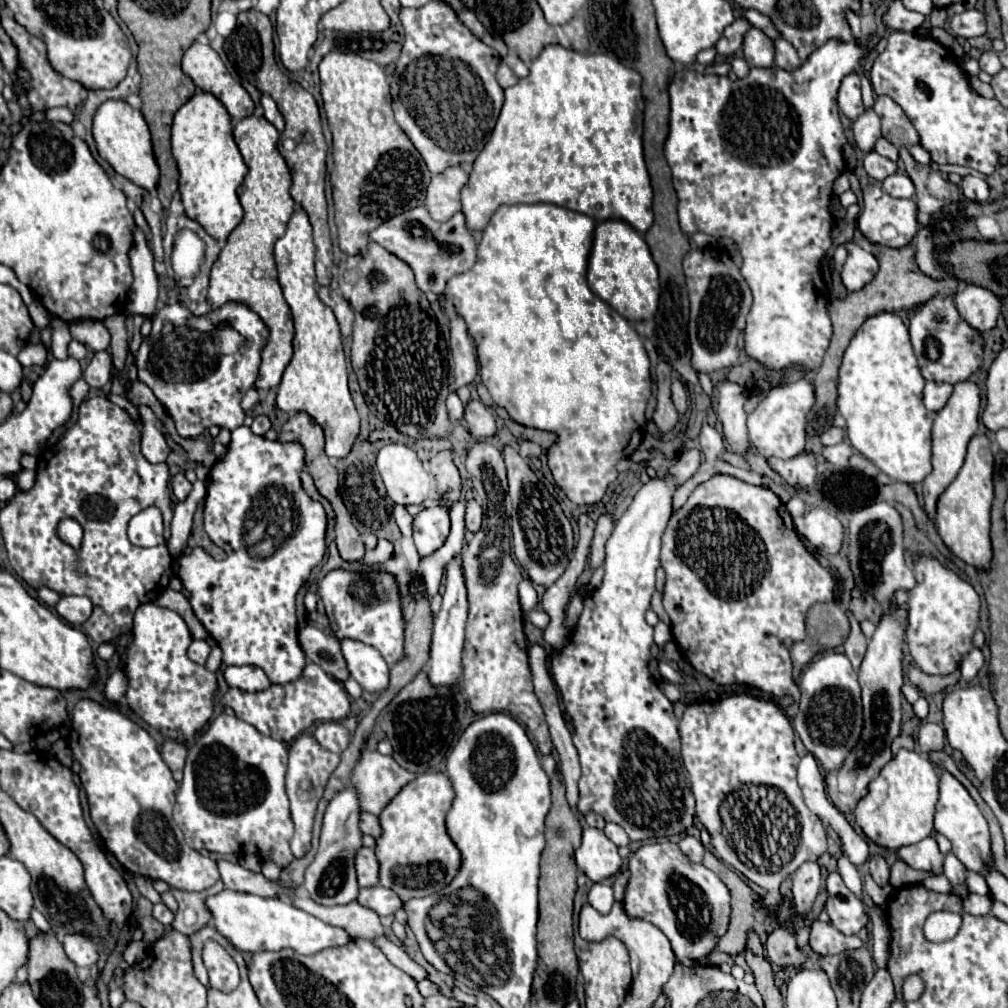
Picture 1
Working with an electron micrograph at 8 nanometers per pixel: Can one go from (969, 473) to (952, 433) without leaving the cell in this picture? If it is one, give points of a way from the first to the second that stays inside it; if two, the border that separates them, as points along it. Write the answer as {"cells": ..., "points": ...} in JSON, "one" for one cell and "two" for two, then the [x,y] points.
{"cells":"two","points":[[934,519],[936,504],[940,494],[954,481],[960,468],[962,468],[972,436],[981,431]]}

